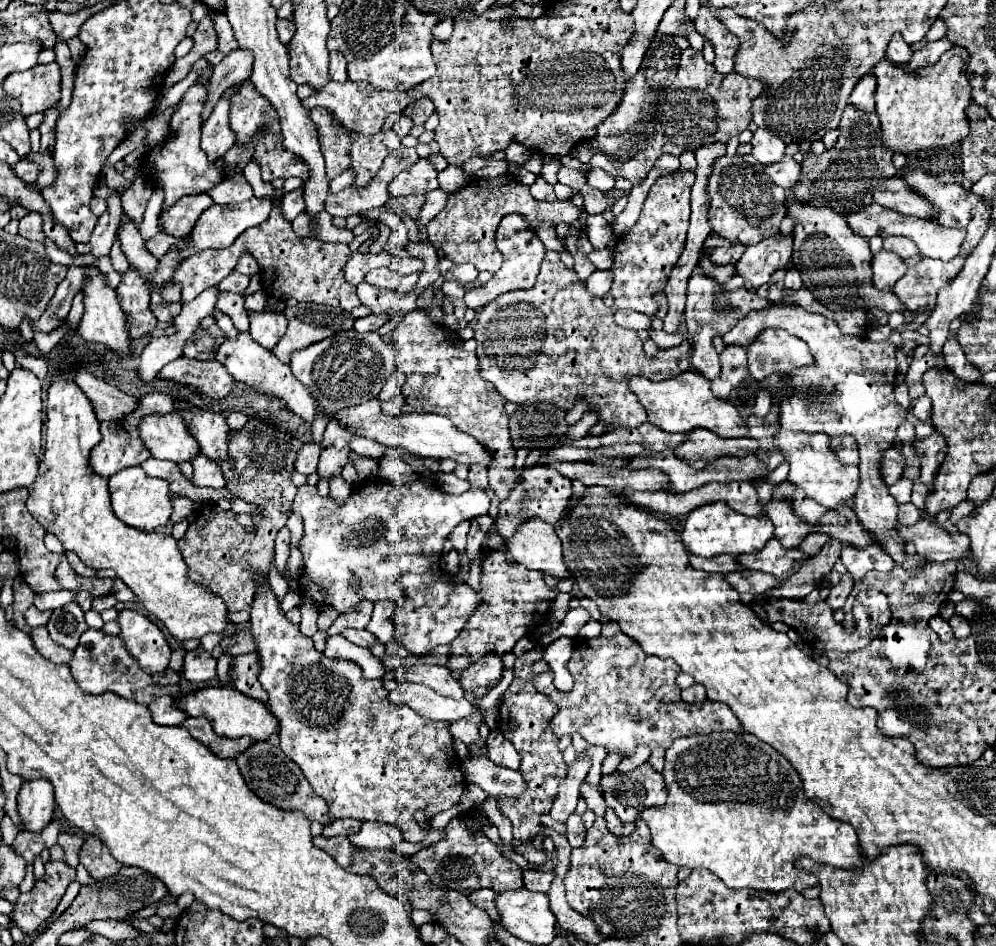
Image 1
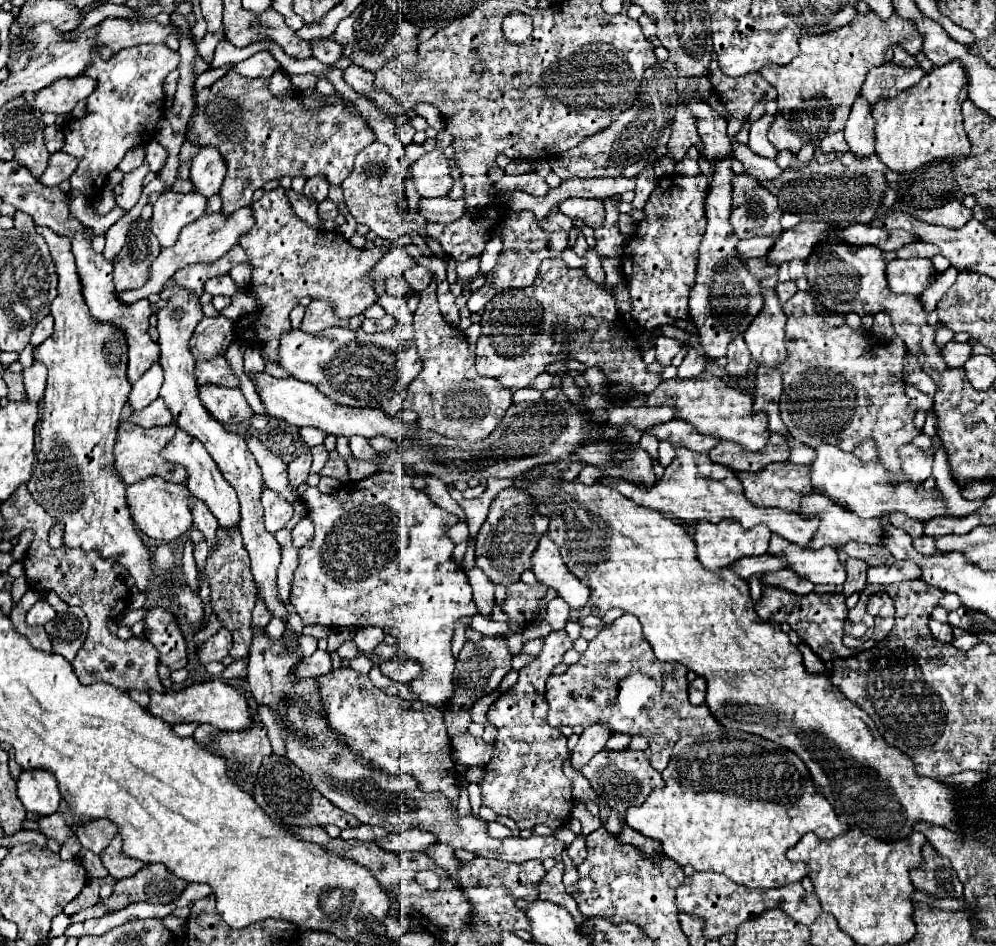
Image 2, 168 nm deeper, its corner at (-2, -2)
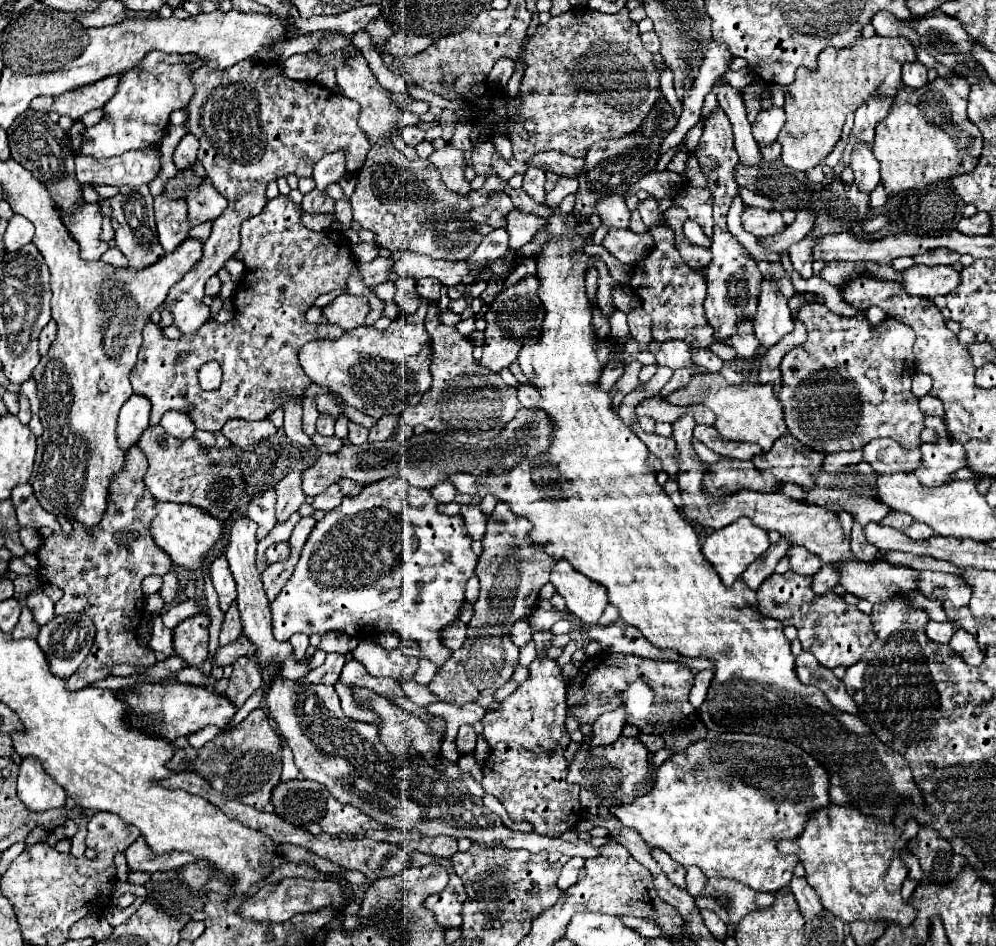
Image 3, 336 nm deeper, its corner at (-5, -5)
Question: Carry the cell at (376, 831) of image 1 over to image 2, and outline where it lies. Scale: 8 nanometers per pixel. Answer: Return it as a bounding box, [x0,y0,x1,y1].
[376,830,438,852]

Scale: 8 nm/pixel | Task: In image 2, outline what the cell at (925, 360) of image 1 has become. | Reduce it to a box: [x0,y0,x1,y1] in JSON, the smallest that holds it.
[942,340,972,368]

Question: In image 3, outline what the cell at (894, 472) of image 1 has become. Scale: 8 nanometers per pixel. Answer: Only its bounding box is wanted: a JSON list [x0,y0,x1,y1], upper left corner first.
[915,437,967,487]

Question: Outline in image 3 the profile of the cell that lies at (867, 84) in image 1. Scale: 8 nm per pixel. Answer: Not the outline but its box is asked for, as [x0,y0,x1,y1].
[851,145,879,191]

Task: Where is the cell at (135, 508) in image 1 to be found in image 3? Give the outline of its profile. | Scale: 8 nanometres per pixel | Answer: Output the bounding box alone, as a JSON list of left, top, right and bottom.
[149,501,223,569]

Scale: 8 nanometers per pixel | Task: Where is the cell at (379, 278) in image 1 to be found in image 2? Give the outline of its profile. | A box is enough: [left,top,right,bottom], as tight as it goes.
[386,276,410,298]

